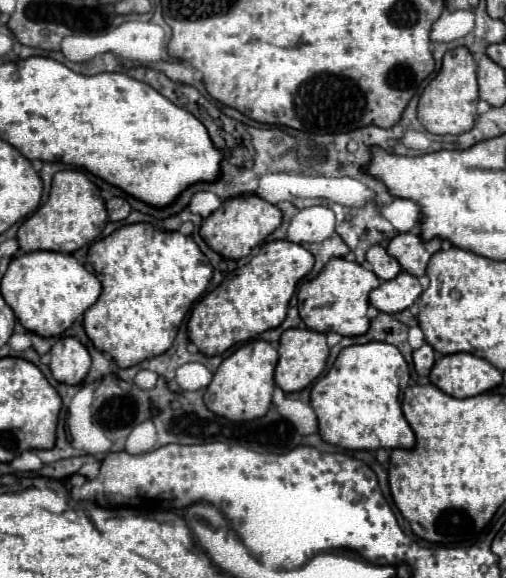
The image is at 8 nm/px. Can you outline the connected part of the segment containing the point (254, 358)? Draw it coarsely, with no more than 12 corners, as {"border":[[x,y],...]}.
{"border":[[253,339],[225,357],[205,405],[231,421],[271,407],[277,351]]}

